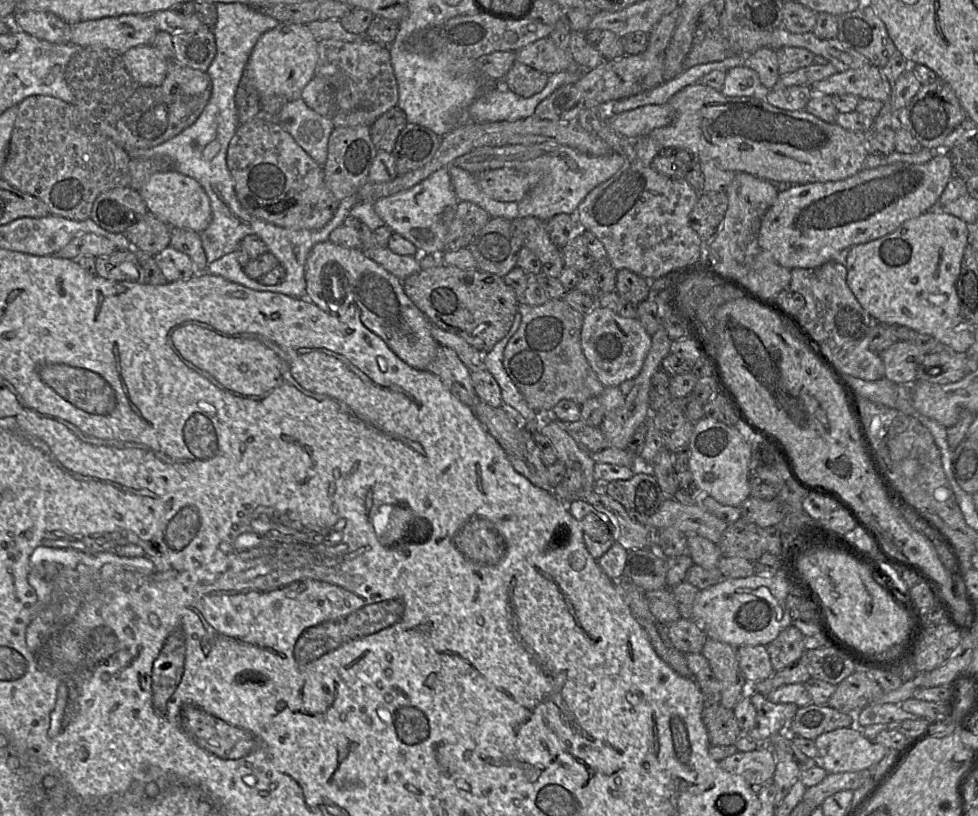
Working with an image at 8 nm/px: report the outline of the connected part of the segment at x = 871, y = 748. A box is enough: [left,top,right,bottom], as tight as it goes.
[814,725,890,773]

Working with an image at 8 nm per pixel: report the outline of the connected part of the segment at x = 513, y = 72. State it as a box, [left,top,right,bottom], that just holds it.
[502,61,548,97]

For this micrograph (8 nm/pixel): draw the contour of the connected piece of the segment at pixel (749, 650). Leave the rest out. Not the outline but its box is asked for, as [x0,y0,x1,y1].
[737,645,775,684]

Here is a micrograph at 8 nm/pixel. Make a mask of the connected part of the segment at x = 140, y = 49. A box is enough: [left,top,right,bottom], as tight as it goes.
[122,46,169,86]

